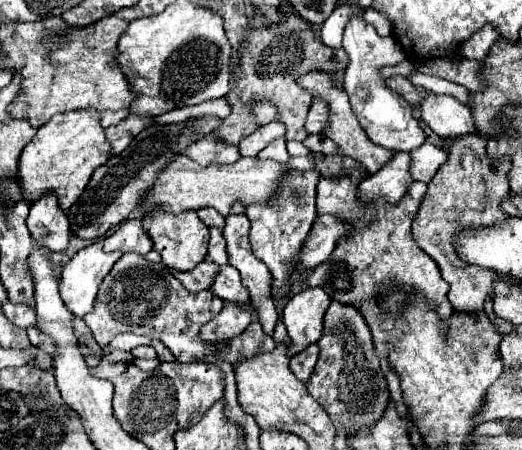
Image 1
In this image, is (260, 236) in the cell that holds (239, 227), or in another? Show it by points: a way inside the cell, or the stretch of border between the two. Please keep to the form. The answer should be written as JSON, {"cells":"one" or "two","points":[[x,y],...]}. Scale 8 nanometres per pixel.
{"cells":"two","points":[[244,214],[247,215],[251,223],[249,240],[253,254],[263,260],[264,265],[267,265],[267,268],[271,271],[272,290]]}

